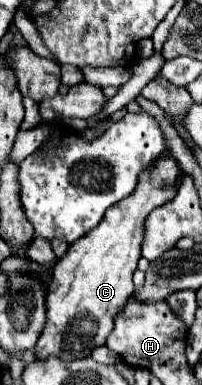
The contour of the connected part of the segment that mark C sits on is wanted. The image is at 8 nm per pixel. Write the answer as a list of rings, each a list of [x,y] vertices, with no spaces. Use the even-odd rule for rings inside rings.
[[[172,156],[158,160],[150,172],[142,174],[138,188],[126,198],[106,210],[102,224],[76,240],[68,252],[58,258],[46,296],[46,326],[34,346],[36,360],[58,356],[72,362],[88,358],[94,348],[104,346],[112,332],[114,316],[134,294],[132,274],[140,260],[140,244],[144,236],[144,220],[156,208],[166,204],[180,184],[180,168]]]

